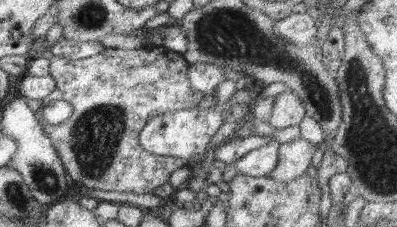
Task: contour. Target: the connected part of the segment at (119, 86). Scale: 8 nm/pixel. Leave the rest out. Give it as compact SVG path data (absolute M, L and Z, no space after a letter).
M143 46L140 49L105 48L100 54L70 60L53 57L50 60L50 75L56 81L56 88L43 98L43 105L51 101L65 100L72 105L73 111L68 120L60 124L50 124L43 118L39 121L45 133L51 138L58 156L63 162L66 172L73 182L106 192L132 194L150 194L154 188L169 182L174 170L188 165L187 162L174 156L160 156L148 152L139 143L139 132L144 125L155 116L168 111L184 110L196 107L203 99L190 85L187 73L189 64L183 53L174 52L166 47Z

